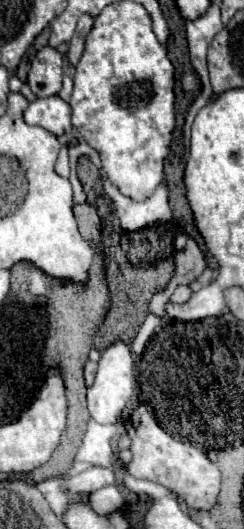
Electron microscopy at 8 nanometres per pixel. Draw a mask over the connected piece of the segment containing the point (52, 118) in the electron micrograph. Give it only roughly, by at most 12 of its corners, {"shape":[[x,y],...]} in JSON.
{"shape":[[38,98],[24,122],[60,136],[70,132],[70,106]]}

